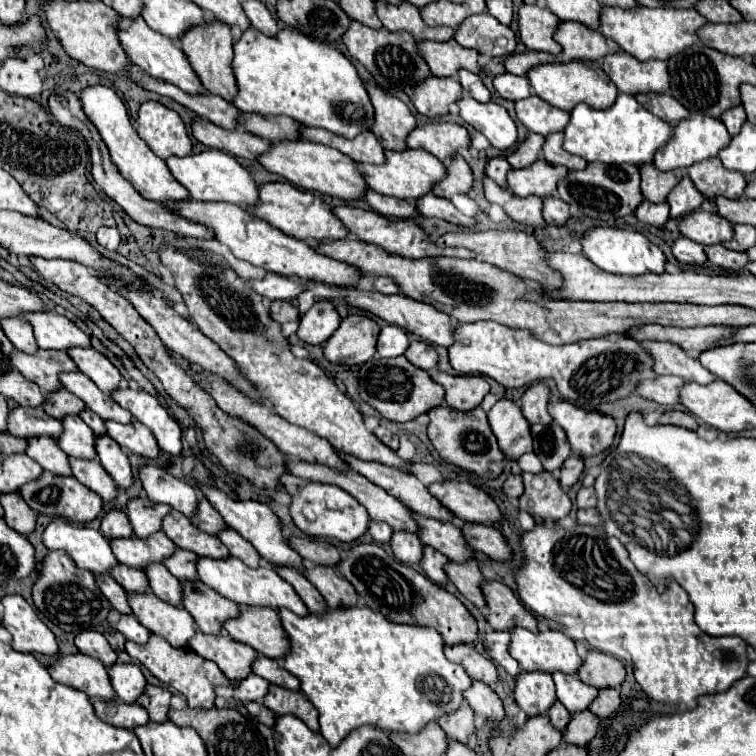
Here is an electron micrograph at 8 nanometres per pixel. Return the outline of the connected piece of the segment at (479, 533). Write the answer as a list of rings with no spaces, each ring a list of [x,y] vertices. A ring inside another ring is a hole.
[[[466,522],[462,528],[468,544],[490,556],[492,560],[498,562],[510,562],[514,558],[512,554],[512,546],[508,544],[508,540],[502,536],[502,532],[498,532],[496,528],[488,526],[488,524],[474,524],[474,522]]]

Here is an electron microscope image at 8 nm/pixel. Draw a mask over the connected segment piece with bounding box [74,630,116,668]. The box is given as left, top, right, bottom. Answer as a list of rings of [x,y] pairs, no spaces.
[[[84,630],[84,632],[80,632],[76,636],[74,642],[76,642],[76,646],[78,646],[78,650],[82,654],[100,660],[106,668],[112,666],[112,664],[116,664],[116,652],[110,648],[108,640],[100,632],[96,632],[96,630]]]

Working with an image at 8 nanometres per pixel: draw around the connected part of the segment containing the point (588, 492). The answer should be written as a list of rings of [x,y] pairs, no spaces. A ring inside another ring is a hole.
[[[580,488],[580,490],[578,490],[578,496],[576,496],[576,506],[578,506],[580,510],[594,508],[594,506],[596,506],[594,488]]]

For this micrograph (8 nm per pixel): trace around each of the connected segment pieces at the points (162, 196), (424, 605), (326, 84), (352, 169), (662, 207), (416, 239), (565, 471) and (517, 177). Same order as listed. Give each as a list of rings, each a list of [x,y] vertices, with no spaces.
[[[88,86],[84,88],[80,94],[78,94],[78,100],[84,108],[84,114],[86,118],[98,128],[106,148],[108,148],[108,154],[112,158],[112,162],[116,164],[116,168],[120,170],[120,174],[148,200],[156,200],[156,202],[168,202],[168,200],[184,200],[184,198],[190,198],[188,196],[188,190],[178,184],[174,180],[174,176],[168,172],[168,166],[164,164],[162,158],[158,158],[146,144],[144,140],[136,134],[132,122],[130,122],[130,116],[128,116],[128,110],[124,106],[124,102],[118,98],[118,94],[108,88],[108,86]]]
[[[376,542],[354,546],[346,554],[344,564],[336,570],[350,580],[350,584],[356,588],[358,596],[362,596],[368,608],[388,616],[390,622],[434,628],[438,630],[446,646],[474,644],[478,640],[476,618],[468,612],[468,608],[454,594],[434,584],[412,566],[398,562],[392,554],[388,554]]]
[[[250,26],[234,44],[232,68],[238,82],[238,96],[234,98],[234,106],[242,112],[254,112],[260,116],[290,116],[304,126],[324,128],[344,138],[354,138],[372,126],[374,108],[354,64],[330,44],[310,40],[294,28],[284,28],[270,38]]]
[[[308,140],[280,142],[280,144],[272,146],[266,154],[262,154],[258,158],[258,162],[266,170],[286,178],[290,184],[294,184],[302,190],[308,190],[308,192],[336,196],[336,198],[342,198],[346,202],[362,200],[364,194],[368,192],[368,184],[362,178],[362,174],[356,172],[356,162],[354,160],[350,160],[346,154],[342,154],[334,148],[320,146],[320,144],[314,144],[314,142],[308,142]]]
[[[644,200],[640,204],[640,208],[636,208],[634,214],[636,214],[636,218],[640,222],[660,228],[660,226],[664,226],[668,222],[668,204],[666,202],[664,204],[652,204],[652,202]]]
[[[336,206],[332,208],[334,216],[348,228],[350,234],[358,236],[358,240],[366,242],[366,244],[374,244],[378,248],[382,248],[388,254],[396,254],[396,256],[406,256],[406,258],[436,258],[436,256],[452,256],[452,258],[474,258],[472,252],[468,250],[460,250],[460,248],[438,248],[434,246],[434,242],[420,230],[420,226],[414,220],[390,220],[384,218],[376,212],[368,212],[362,208],[352,208],[352,206]]]
[[[570,454],[568,460],[562,464],[562,468],[558,470],[558,482],[564,490],[568,490],[582,474],[582,468],[584,468],[584,462],[580,456],[576,454]]]
[[[538,160],[532,168],[512,170],[508,174],[508,186],[516,196],[538,196],[548,198],[556,194],[556,186],[562,178],[566,178],[568,168],[552,166],[546,160]]]

